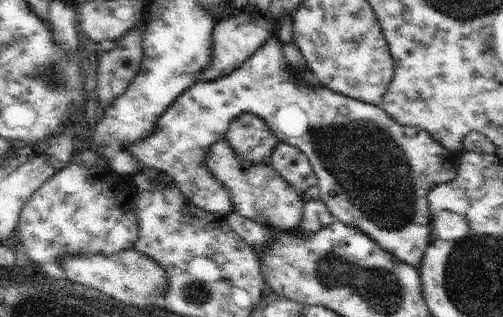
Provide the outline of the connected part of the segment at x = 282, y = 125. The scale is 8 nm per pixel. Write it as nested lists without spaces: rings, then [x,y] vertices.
[[[278,34],[270,35],[263,42],[263,45],[260,46],[260,48],[257,48],[255,53],[252,54],[240,68],[237,68],[228,76],[209,83],[196,83],[195,85],[192,85],[168,107],[168,110],[157,121],[153,133],[146,140],[140,141],[137,145],[129,147],[128,150],[138,160],[141,160],[144,166],[153,166],[170,175],[183,192],[183,195],[196,206],[203,208],[205,211],[212,211],[213,213],[229,214],[233,211],[231,195],[228,192],[228,189],[207,171],[207,164],[204,164],[204,159],[207,157],[210,145],[214,144],[217,140],[224,139],[226,131],[233,120],[244,113],[252,113],[257,117],[263,118],[266,121],[266,124],[272,129],[272,132],[278,137],[279,141],[297,146],[301,151],[304,151],[304,154],[309,158],[310,164],[318,179],[320,187],[319,198],[322,199],[322,202],[326,205],[326,208],[328,208],[330,214],[336,221],[343,222],[346,226],[351,226],[352,228],[362,231],[374,242],[377,242],[378,246],[383,248],[387,253],[394,255],[399,261],[405,262],[407,265],[413,266],[419,270],[421,256],[428,246],[428,237],[432,234],[432,225],[429,220],[431,214],[428,210],[427,201],[428,193],[432,190],[432,187],[450,182],[457,175],[457,170],[461,162],[462,150],[460,150],[460,152],[446,150],[423,128],[397,123],[396,120],[391,116],[388,116],[381,107],[344,96],[337,92],[332,92],[326,87],[313,87],[310,83],[297,81],[297,78],[293,77],[293,74],[291,73],[291,67],[289,66],[286,57],[283,55],[282,44],[280,43]]]

